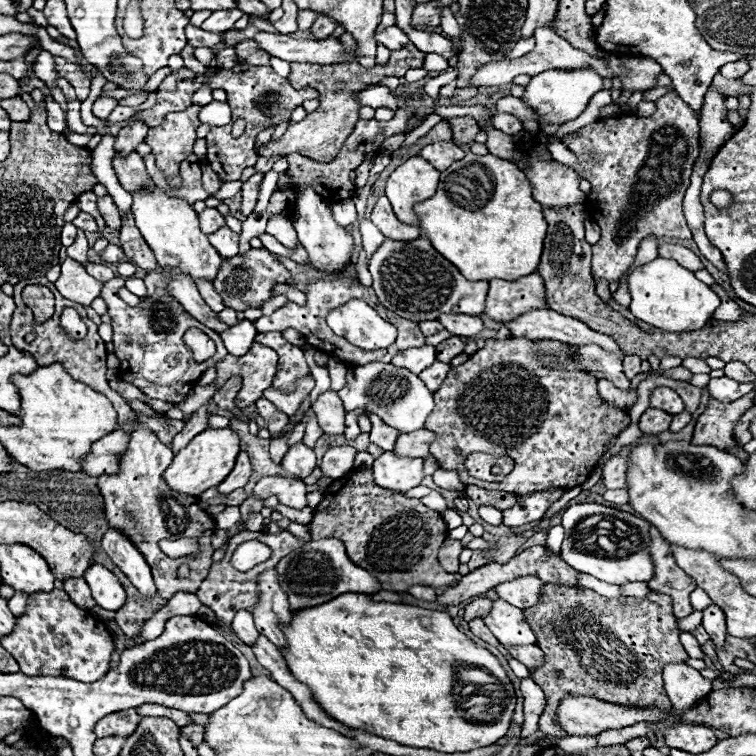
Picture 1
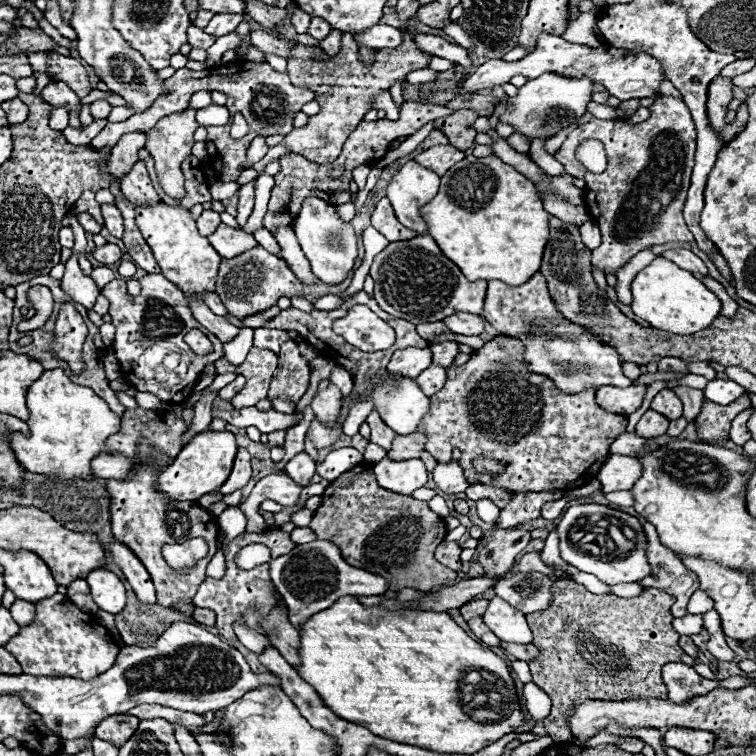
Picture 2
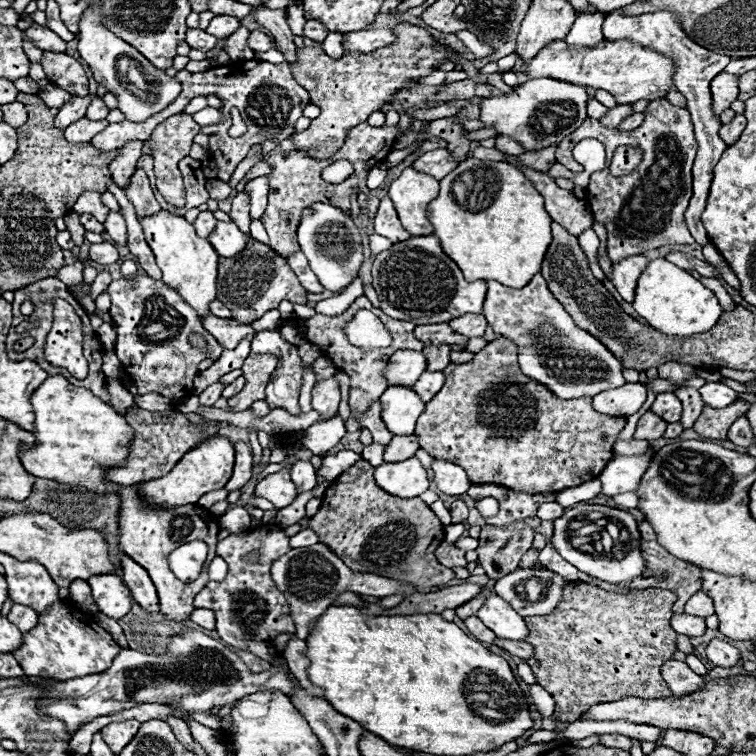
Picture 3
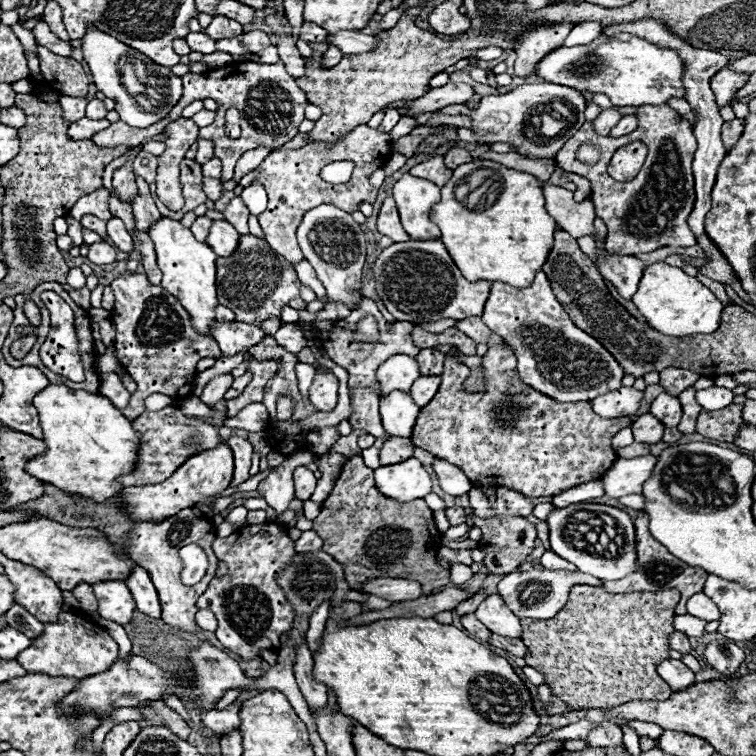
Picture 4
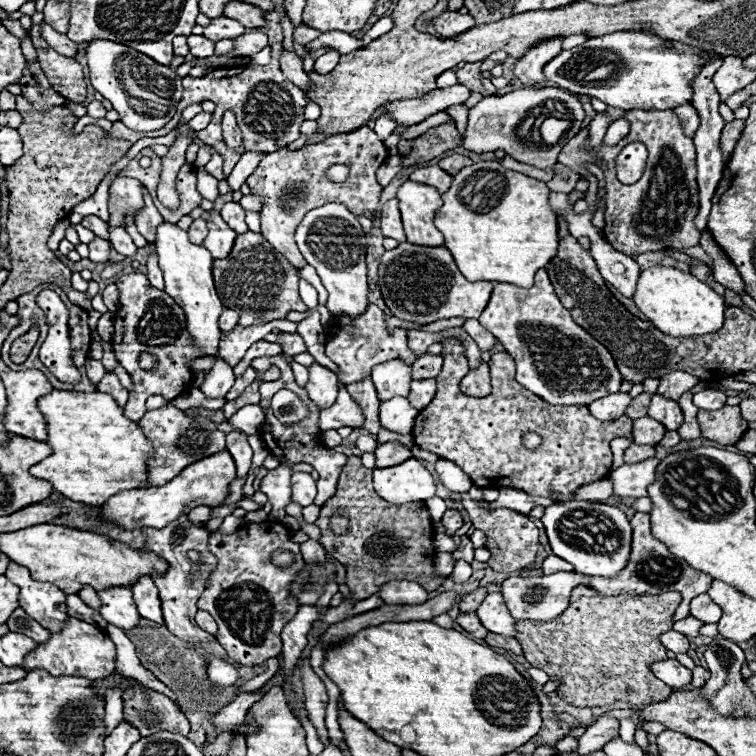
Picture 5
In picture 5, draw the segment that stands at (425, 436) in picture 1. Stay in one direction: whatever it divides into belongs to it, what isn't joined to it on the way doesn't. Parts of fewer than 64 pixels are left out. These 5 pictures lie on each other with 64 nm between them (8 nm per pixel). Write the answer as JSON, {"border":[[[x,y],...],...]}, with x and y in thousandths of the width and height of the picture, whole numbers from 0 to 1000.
{"border":[[[529,585],[500,587],[495,601],[497,601],[497,619],[516,619],[521,614],[532,614],[532,608],[540,608],[545,603],[542,595]]]}

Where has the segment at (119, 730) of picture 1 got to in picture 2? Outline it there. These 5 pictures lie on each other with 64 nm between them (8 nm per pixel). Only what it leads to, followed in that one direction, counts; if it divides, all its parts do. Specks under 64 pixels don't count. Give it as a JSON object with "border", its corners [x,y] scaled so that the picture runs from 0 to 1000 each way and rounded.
{"border":[[[143,947],[140,952],[135,952],[124,968],[127,976],[135,979],[146,979],[151,987],[161,987],[167,979],[172,979],[172,974],[180,968],[183,963],[183,950],[177,947]]]}

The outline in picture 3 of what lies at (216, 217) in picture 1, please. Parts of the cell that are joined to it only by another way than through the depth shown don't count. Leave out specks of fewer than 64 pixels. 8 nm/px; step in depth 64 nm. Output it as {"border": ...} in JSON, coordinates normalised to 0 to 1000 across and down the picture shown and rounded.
{"border":[[[265,280],[265,286],[257,291],[257,302],[262,307],[262,312],[272,315],[278,310],[278,304],[283,304],[283,296],[288,291],[280,286],[280,280]]]}

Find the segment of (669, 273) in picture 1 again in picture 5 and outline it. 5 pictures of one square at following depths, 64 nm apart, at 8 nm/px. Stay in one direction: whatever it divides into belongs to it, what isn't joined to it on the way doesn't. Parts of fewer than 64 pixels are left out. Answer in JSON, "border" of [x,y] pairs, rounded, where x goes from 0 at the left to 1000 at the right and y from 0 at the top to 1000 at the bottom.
{"border":[[[862,352],[852,357],[847,362],[841,389],[836,397],[873,439],[892,447],[944,442],[958,429],[958,410],[960,410],[958,394],[913,360],[902,360],[897,354]]]}

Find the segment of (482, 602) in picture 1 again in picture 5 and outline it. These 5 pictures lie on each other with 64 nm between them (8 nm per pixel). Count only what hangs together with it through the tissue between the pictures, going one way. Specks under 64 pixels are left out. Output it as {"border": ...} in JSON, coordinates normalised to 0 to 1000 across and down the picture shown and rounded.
{"border":[[[630,778],[627,783],[614,786],[608,791],[608,810],[630,810],[632,799],[638,799],[638,794],[643,791],[643,786],[646,786],[643,778]]]}

